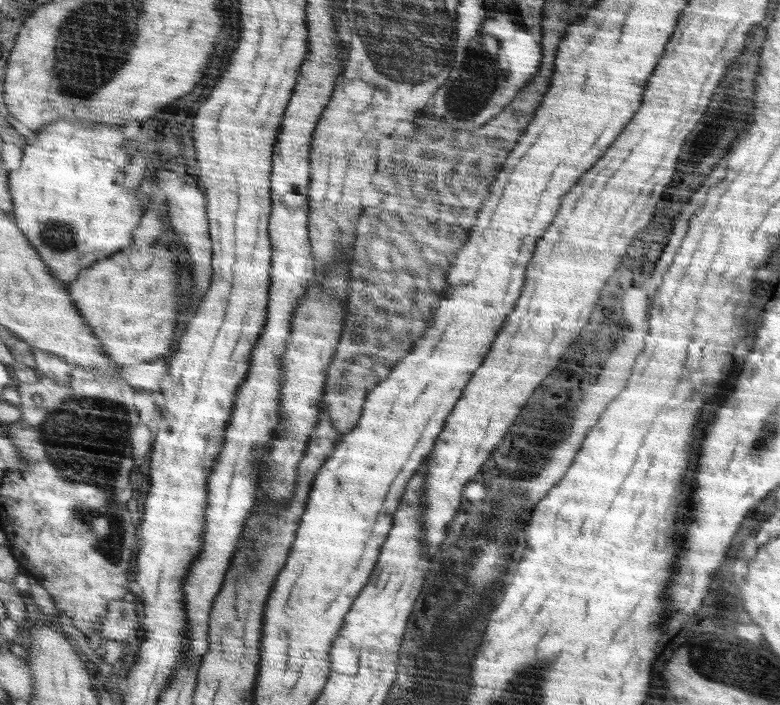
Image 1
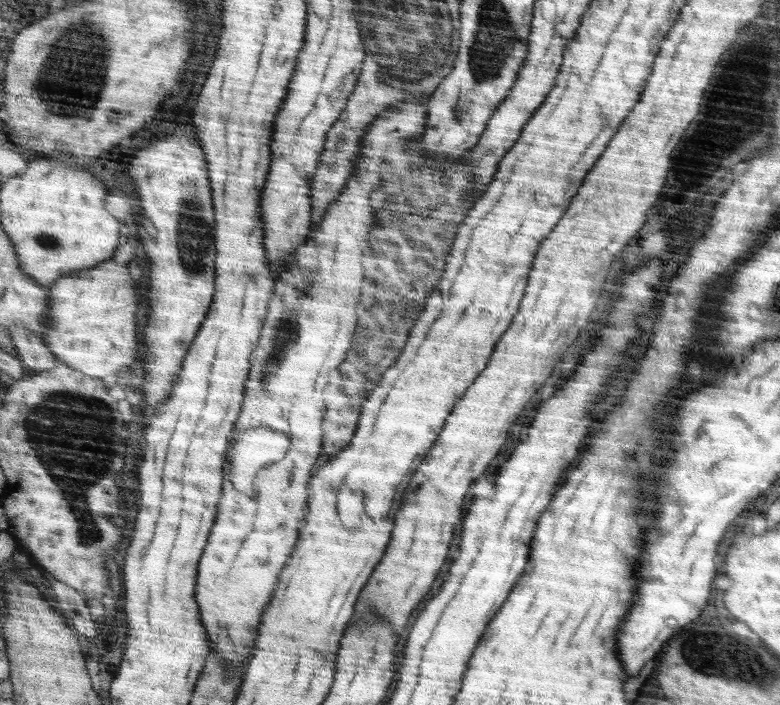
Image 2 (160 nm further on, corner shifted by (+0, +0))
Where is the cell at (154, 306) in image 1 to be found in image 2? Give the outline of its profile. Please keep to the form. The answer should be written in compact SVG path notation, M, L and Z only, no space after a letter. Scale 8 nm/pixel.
M107 260L104 264L98 264L92 269L86 269L86 272L78 272L76 275L66 277L65 279L58 279L58 282L50 289L51 291L51 309L49 310L49 324L51 324L42 334L43 339L47 342L47 345L52 349L52 352L58 357L61 364L68 365L70 368L87 374L88 376L94 376L96 378L108 378L114 377L120 368L124 366L130 366L130 364L136 362L136 352L138 352L138 332L136 332L136 324L138 324L138 318L136 318L136 312L140 310L140 284L130 276L130 272L126 272L126 267L129 267L129 263L124 266L118 266L118 263L114 260Z

